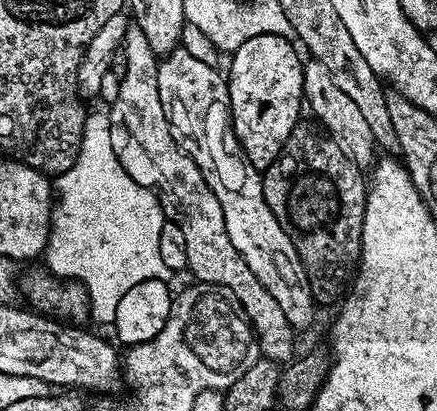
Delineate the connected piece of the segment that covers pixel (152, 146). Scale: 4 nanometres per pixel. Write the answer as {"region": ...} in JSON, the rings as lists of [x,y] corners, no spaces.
{"region":[[[137,27],[127,28],[120,52],[124,55],[126,66],[124,75],[118,82],[116,99],[108,109],[110,130],[112,131],[112,151],[116,151],[116,159],[124,167],[126,174],[136,183],[140,183],[140,187],[158,194],[158,201],[162,204],[163,218],[176,223],[176,227],[180,227],[180,231],[184,231],[184,243],[188,251],[186,263],[189,272],[194,272],[198,276],[195,278],[199,282],[219,286],[234,298],[242,312],[246,314],[246,320],[254,328],[261,356],[267,357],[269,361],[289,362],[295,356],[296,331],[288,323],[288,319],[284,319],[284,311],[280,311],[276,299],[272,299],[272,295],[268,295],[268,291],[262,286],[260,279],[256,279],[256,275],[252,275],[252,271],[248,267],[248,263],[244,263],[240,251],[236,251],[236,247],[232,247],[232,239],[228,239],[228,231],[224,227],[224,211],[220,211],[220,203],[216,199],[216,195],[212,195],[200,167],[196,167],[193,159],[185,151],[179,149],[176,139],[172,139],[170,124],[164,115],[164,107],[160,103],[159,54],[154,52],[152,43],[148,43],[144,31]]]}

